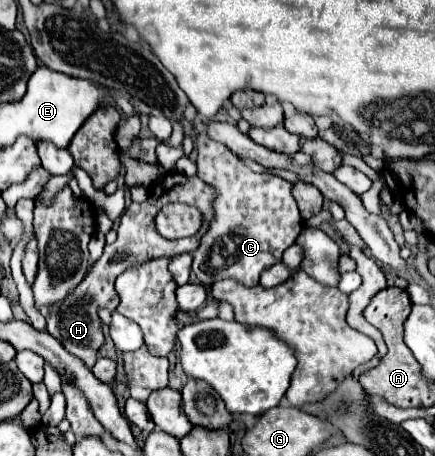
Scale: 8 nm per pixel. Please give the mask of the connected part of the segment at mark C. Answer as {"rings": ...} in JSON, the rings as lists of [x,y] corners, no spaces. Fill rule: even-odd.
{"rings":[[[205,133],[197,139],[197,151],[197,175],[217,189],[217,217],[203,235],[201,245],[193,251],[193,273],[205,287],[221,279],[255,287],[261,271],[279,263],[283,251],[295,243],[303,229],[303,219],[291,195],[291,183],[277,175],[253,173],[229,147],[209,139]]]}

